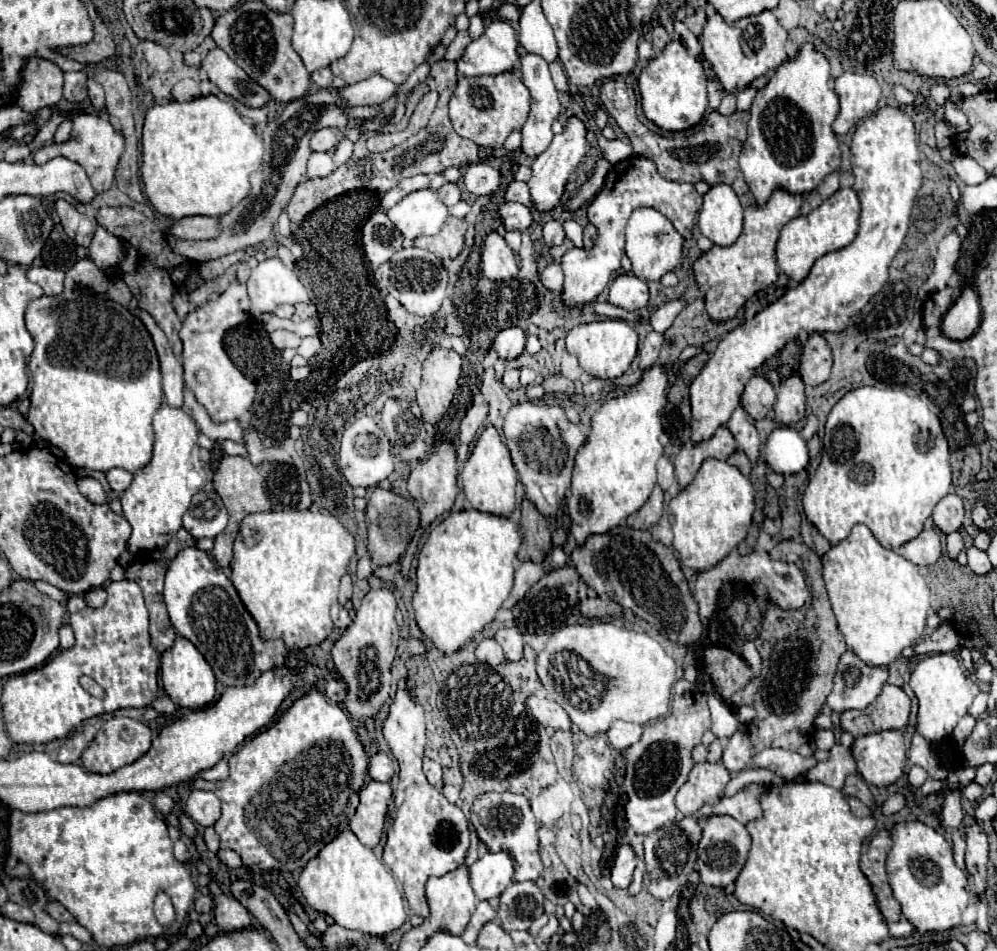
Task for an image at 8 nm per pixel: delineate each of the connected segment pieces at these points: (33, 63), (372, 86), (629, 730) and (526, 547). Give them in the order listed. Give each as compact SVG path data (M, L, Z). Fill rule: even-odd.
M31 58L17 94L17 106L21 106L27 112L53 108L63 100L61 86L63 86L63 70L59 66L43 58Z
M373 74L357 84L341 88L343 100L347 100L347 106L355 104L375 104L375 102L385 102L397 92L397 84L391 80L385 80L379 74Z
M617 720L607 730L609 744L617 750L627 750L631 744L635 744L641 738L641 734L643 734L643 726L633 722L623 722L623 720Z
M523 498L521 502L521 520L519 520L519 532L521 532L521 550L519 560L531 560L531 562L543 562L545 554L553 548L551 544L551 532L547 528L547 520L537 512L535 504Z

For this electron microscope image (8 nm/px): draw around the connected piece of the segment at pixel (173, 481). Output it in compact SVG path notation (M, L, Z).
M163 402L153 418L153 430L153 458L147 466L135 472L131 486L121 496L123 516L133 528L129 538L129 548L133 554L167 546L167 542L181 528L181 518L187 512L193 494L203 490L207 482L207 474L199 458L199 426L185 406L173 408Z

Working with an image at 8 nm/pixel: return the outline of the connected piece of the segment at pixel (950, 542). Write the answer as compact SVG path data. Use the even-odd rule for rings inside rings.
M951 532L947 536L947 552L951 558L957 558L957 554L963 550L963 538L959 532Z

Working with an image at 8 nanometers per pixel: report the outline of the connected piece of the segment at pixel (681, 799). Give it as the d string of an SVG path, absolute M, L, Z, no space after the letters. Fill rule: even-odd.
M699 762L689 772L689 780L677 792L677 808L691 816L705 802L713 802L723 796L723 790L729 782L729 772L721 762Z

